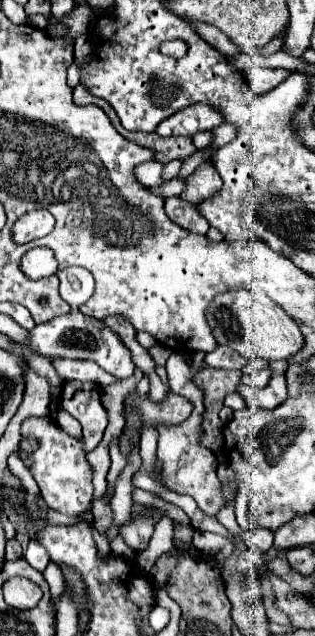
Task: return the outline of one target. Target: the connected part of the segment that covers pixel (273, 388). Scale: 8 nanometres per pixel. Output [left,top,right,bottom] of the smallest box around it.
[238,360,288,408]

